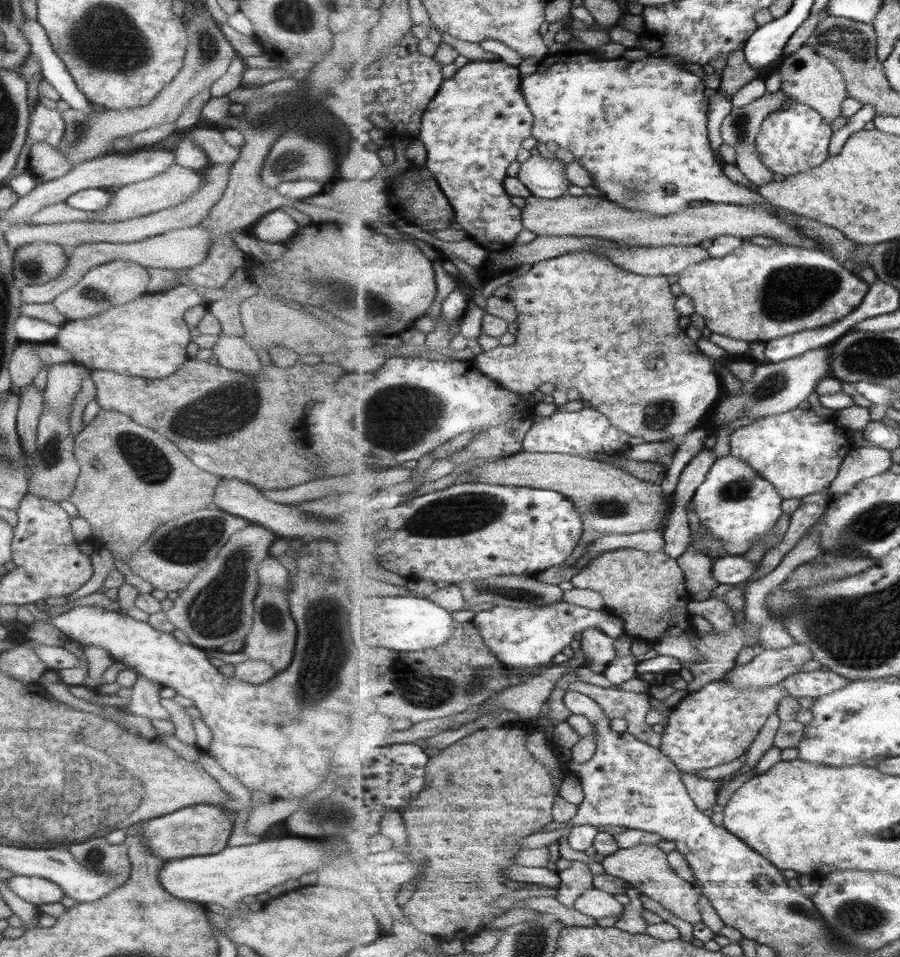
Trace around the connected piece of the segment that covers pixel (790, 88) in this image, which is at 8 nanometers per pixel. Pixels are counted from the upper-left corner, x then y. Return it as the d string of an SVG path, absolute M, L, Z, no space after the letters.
M808 44L789 56L779 68L784 80L783 90L790 97L818 110L828 124L834 124L842 116L842 107L849 98L848 85L842 70L831 58L821 55Z

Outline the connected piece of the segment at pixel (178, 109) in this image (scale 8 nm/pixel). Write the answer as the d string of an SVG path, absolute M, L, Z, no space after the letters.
M204 2L194 8L196 18L185 18L188 35L187 53L185 54L184 66L179 74L152 102L146 106L136 106L130 110L96 110L94 114L84 114L80 110L70 108L62 113L62 119L66 124L64 138L58 144L58 152L66 157L71 166L78 166L82 162L106 155L113 150L114 141L122 138L132 138L150 128L160 124L175 122L184 112L184 108L190 99L211 88L214 82L226 74L232 58L238 55L234 47L228 42L226 35L221 31L219 23L212 17Z

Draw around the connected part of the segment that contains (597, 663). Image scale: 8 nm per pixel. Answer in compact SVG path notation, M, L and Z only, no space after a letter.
M590 628L580 637L582 650L593 671L603 674L608 665L618 656L617 639L608 636L600 628Z

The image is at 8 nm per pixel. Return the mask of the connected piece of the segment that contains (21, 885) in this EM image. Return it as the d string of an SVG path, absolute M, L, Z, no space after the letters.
M14 875L7 885L16 896L36 905L59 902L65 896L60 886L39 876Z

